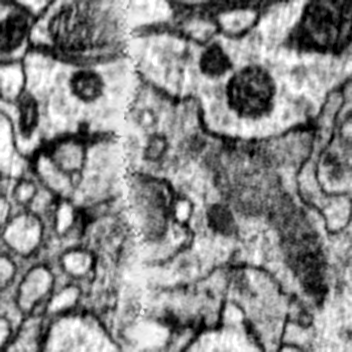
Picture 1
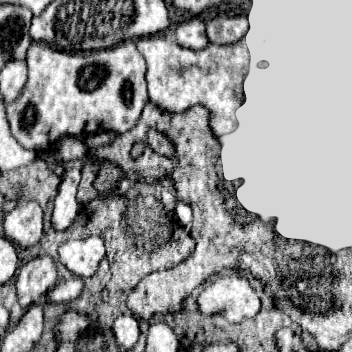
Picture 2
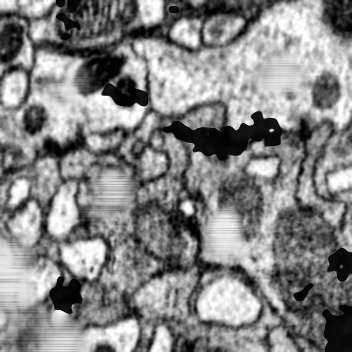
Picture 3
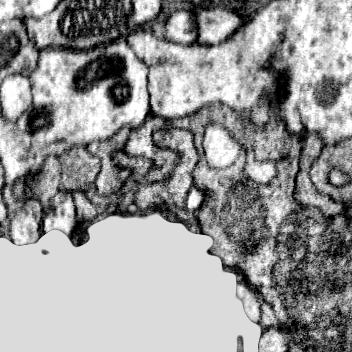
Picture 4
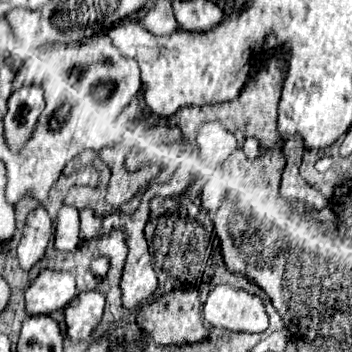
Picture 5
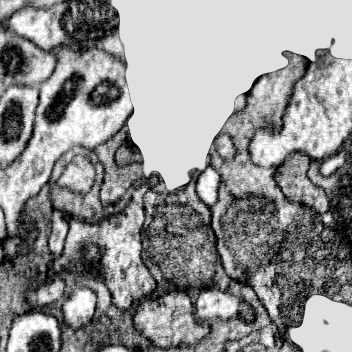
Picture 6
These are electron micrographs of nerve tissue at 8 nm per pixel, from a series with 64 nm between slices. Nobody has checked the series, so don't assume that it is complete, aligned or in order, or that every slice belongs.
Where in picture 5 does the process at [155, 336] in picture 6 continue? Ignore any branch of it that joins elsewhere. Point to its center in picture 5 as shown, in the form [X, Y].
[176, 320]

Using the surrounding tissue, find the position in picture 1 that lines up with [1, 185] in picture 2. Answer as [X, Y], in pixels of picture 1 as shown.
[1, 193]

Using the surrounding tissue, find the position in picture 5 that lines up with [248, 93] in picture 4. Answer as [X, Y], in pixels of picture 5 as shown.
[239, 88]

